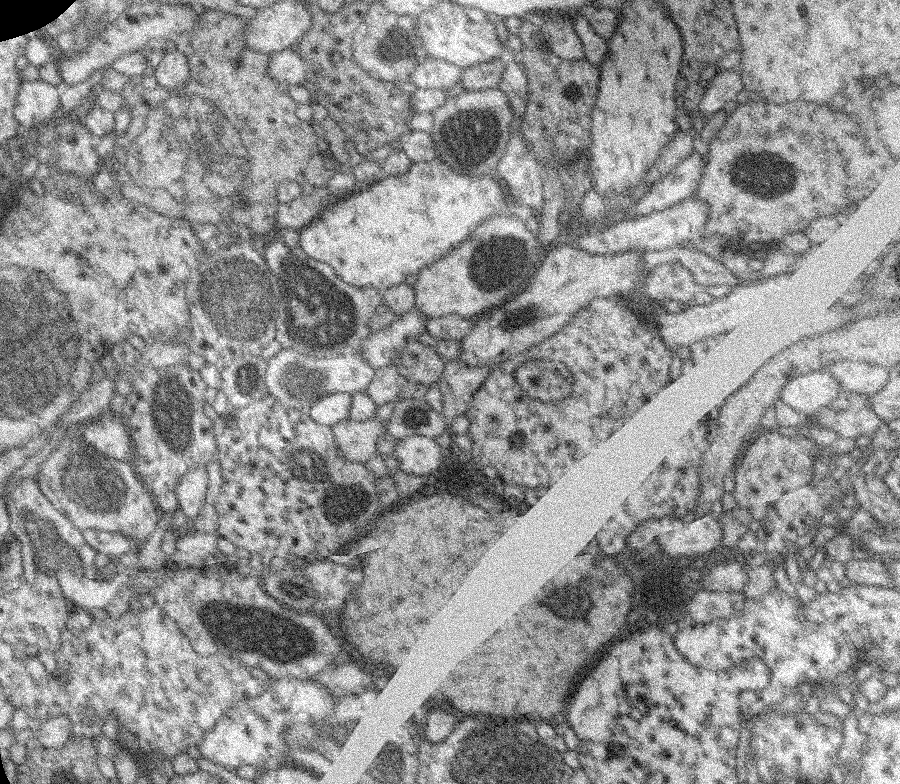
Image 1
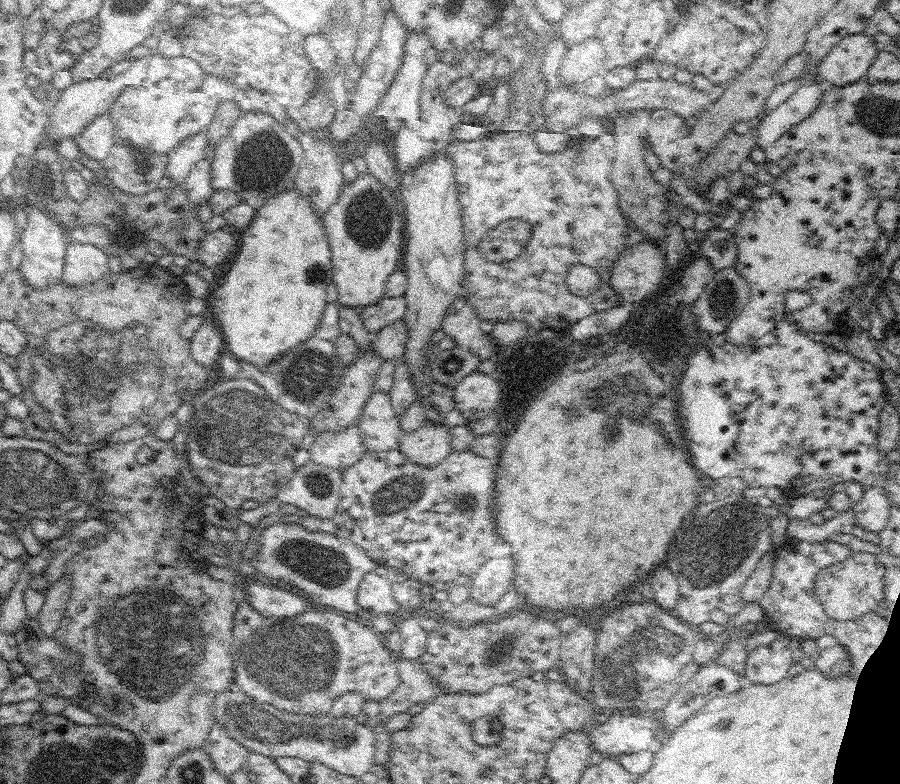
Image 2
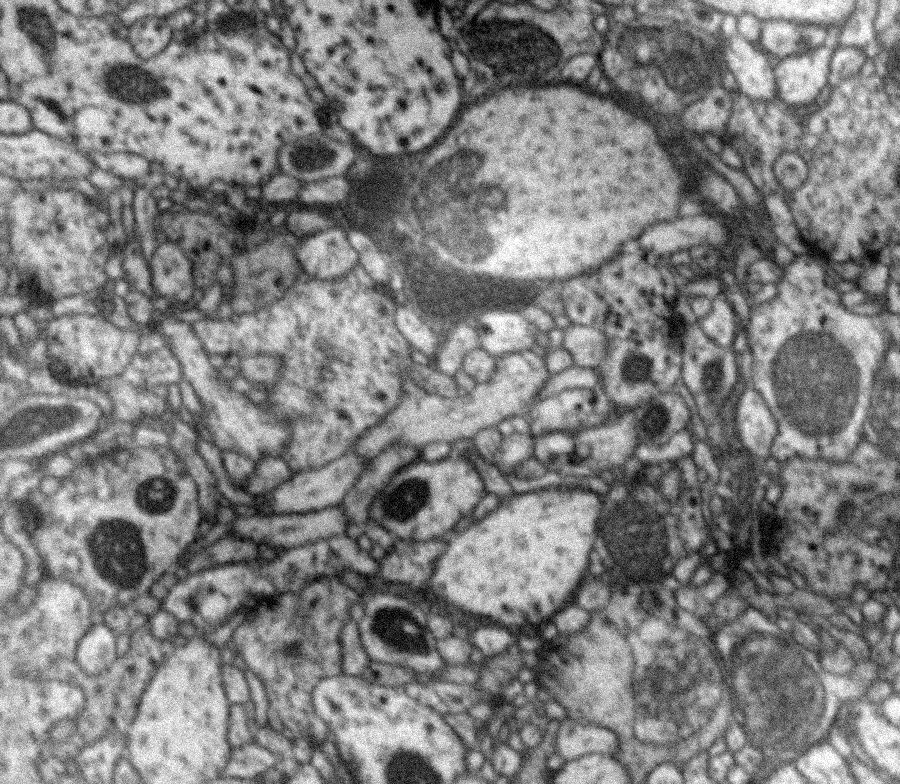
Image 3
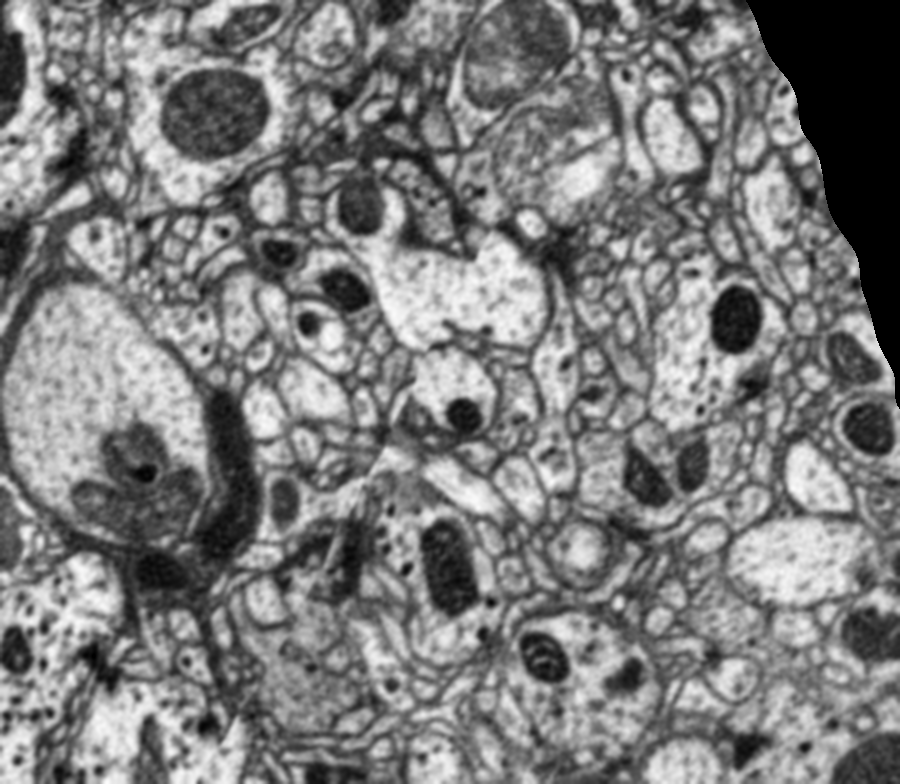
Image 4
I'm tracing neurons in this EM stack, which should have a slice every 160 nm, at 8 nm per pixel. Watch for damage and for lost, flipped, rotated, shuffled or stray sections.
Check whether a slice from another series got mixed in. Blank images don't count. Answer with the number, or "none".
none

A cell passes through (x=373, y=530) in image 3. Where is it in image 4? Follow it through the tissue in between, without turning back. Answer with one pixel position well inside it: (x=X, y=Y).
(x=520, y=407)

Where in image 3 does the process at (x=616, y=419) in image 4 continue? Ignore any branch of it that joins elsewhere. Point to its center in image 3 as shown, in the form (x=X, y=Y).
(x=354, y=660)

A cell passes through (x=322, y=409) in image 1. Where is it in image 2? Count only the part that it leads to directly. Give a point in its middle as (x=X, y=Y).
(x=380, y=424)

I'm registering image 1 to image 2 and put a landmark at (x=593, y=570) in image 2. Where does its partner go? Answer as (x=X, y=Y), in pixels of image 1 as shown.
(x=376, y=654)

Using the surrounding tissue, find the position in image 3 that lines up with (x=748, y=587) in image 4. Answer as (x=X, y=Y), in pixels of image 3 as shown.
(x=167, y=700)

